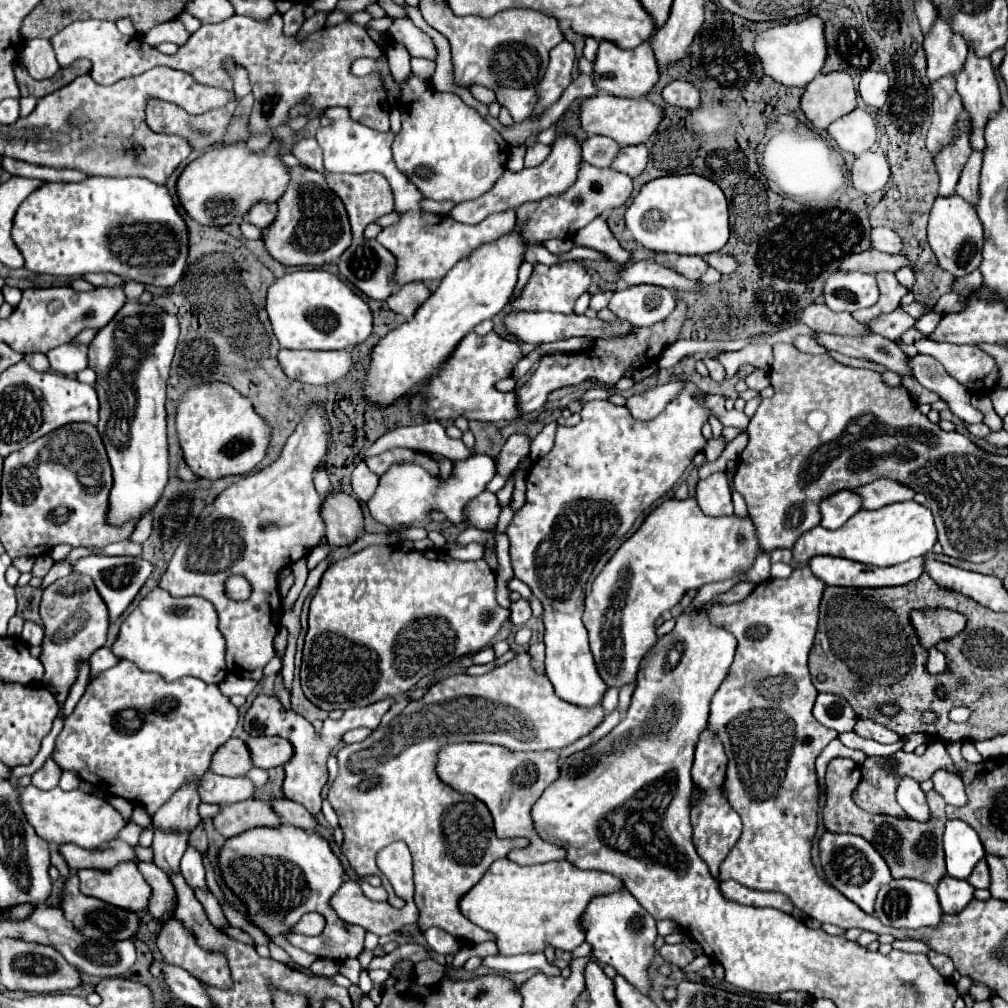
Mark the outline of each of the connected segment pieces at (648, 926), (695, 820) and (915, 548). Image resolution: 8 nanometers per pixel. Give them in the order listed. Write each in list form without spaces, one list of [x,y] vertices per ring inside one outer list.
[[[627,889],[593,897],[585,913],[581,915],[581,927],[585,931],[585,939],[593,947],[593,957],[599,963],[615,967],[617,973],[623,975],[631,985],[635,985],[641,993],[647,993],[649,977],[645,971],[655,955],[653,943],[657,937],[657,929],[655,919],[635,901],[635,897]]]
[[[705,731],[699,737],[699,745],[695,749],[695,761],[693,761],[693,785],[701,791],[701,797],[691,807],[691,827],[693,827],[693,845],[699,853],[699,857],[709,865],[711,873],[717,877],[717,869],[721,861],[727,857],[727,853],[733,849],[741,835],[741,817],[737,811],[729,805],[727,795],[723,793],[725,785],[725,771],[727,771],[727,755],[723,751],[721,741]]]
[[[905,501],[905,503],[891,503],[875,511],[861,509],[855,517],[851,517],[851,521],[847,521],[847,525],[843,525],[843,529],[837,531],[829,531],[823,527],[807,531],[793,545],[793,561],[807,565],[807,561],[813,555],[833,555],[873,567],[891,567],[895,563],[927,555],[935,543],[937,543],[937,529],[933,523],[931,509],[915,501]]]

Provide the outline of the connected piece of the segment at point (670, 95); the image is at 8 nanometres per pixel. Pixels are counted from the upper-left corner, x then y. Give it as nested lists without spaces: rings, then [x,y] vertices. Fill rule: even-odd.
[[[671,81],[661,95],[663,101],[673,107],[683,107],[683,109],[699,107],[699,91],[687,81]]]

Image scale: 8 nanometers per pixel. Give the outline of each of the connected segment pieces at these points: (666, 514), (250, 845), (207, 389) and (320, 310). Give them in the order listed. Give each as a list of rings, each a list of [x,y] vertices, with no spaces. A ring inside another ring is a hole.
[[[693,497],[677,501],[667,499],[657,509],[653,509],[643,525],[617,549],[609,559],[603,571],[593,581],[591,593],[585,597],[583,623],[589,631],[589,643],[593,647],[593,657],[601,679],[615,689],[621,689],[637,681],[637,671],[643,657],[657,645],[657,627],[655,621],[663,611],[671,609],[687,593],[687,589],[699,589],[707,583],[717,583],[745,575],[759,553],[757,531],[751,517],[709,517],[705,515]],[[737,535],[743,535],[745,541],[739,543]]]
[[[291,825],[253,827],[229,837],[223,845],[217,855],[221,877],[233,895],[245,903],[247,919],[267,937],[283,935],[293,947],[333,961],[345,961],[361,953],[365,929],[353,925],[353,933],[349,933],[347,923],[339,921],[329,907],[331,893],[343,883],[343,867],[323,837]],[[309,911],[325,917],[325,929],[317,937],[291,931],[303,913]]]
[[[223,381],[199,383],[183,391],[177,401],[177,435],[185,463],[203,479],[247,475],[267,455],[271,425],[259,417],[251,401]]]
[[[317,269],[295,271],[277,279],[267,289],[265,311],[279,345],[285,349],[345,349],[365,341],[373,325],[369,305],[339,277]]]

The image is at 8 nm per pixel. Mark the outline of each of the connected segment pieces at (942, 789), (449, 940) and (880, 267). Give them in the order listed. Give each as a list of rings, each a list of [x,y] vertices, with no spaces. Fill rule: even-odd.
[[[937,771],[931,777],[934,790],[945,797],[947,805],[953,807],[963,807],[967,805],[967,795],[961,779],[957,775],[949,773],[949,771]]]
[[[437,927],[427,929],[425,939],[427,939],[427,943],[429,943],[429,949],[435,951],[435,953],[439,953],[439,955],[443,955],[443,957],[445,957],[445,955],[457,955],[459,949],[461,949],[459,941],[457,941],[453,935],[449,935],[447,931],[437,929]]]
[[[867,249],[863,253],[849,255],[841,263],[841,269],[877,273],[877,271],[897,271],[903,265],[909,265],[909,261],[903,255],[887,255],[887,253],[881,253],[877,249]]]

